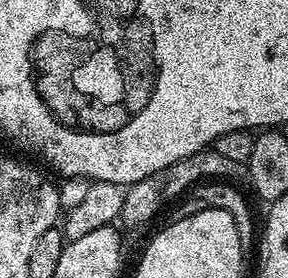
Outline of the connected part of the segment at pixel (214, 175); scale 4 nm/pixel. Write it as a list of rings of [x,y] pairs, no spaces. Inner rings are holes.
[[[212,149],[197,151],[140,181],[129,184],[125,188],[124,209],[120,216],[121,222],[126,222],[130,227],[142,227],[165,203],[178,199],[186,190],[197,188],[203,181],[238,181],[238,178],[247,174],[247,164],[237,163],[220,157]]]

